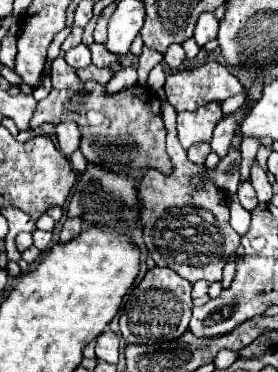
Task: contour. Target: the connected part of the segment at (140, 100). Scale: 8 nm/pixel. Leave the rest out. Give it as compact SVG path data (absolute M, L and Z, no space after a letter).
M57 58L51 66L51 84L53 88L49 96L37 104L31 130L39 128L43 122L73 120L81 130L79 150L83 152L87 162L105 166L105 170L115 174L135 174L143 168L153 168L163 174L173 172L173 164L165 150L165 126L161 122L161 102L149 100L159 98L151 88L131 86L117 94L109 94L103 84L81 82L75 70L63 58Z

